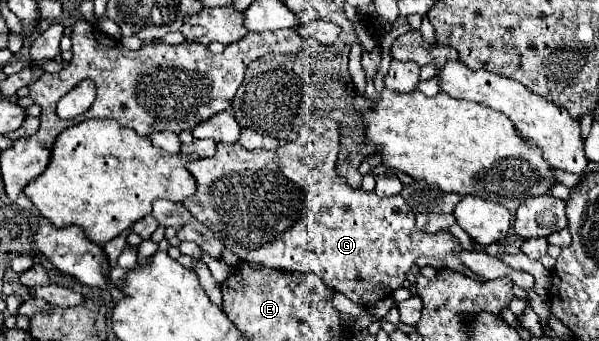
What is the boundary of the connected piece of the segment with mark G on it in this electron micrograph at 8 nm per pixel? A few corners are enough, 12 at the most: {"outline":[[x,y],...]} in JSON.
{"outline":[[341,129],[187,163],[185,209],[241,261],[363,307],[453,251],[351,189]]}

